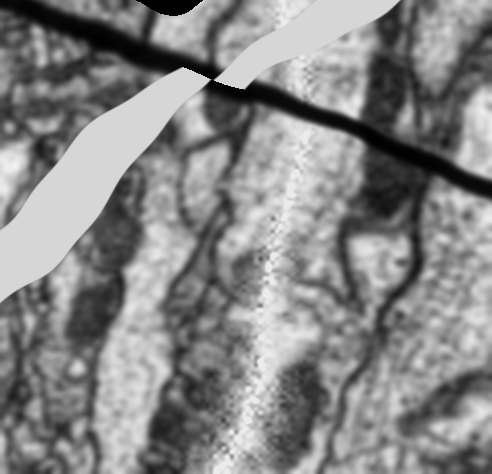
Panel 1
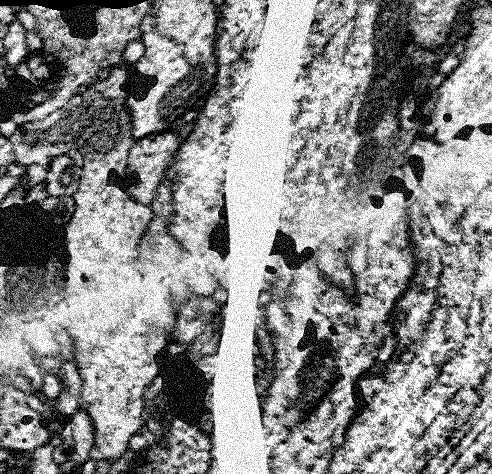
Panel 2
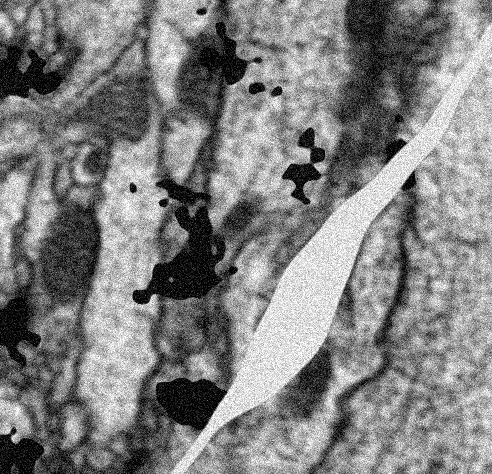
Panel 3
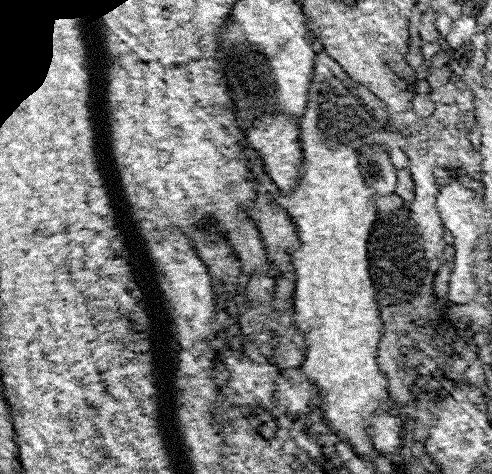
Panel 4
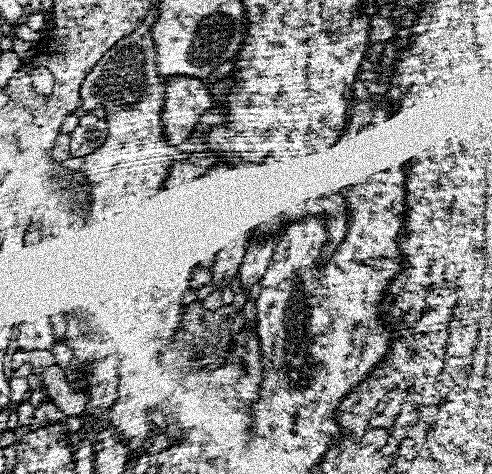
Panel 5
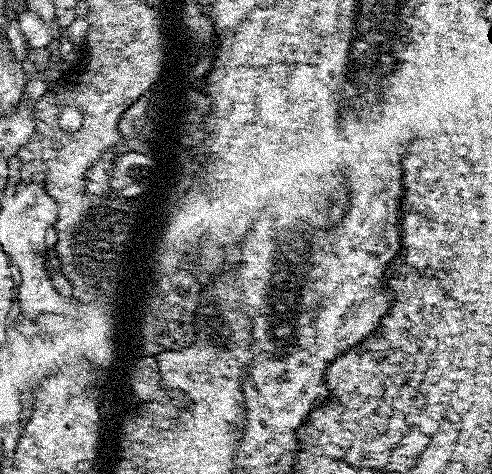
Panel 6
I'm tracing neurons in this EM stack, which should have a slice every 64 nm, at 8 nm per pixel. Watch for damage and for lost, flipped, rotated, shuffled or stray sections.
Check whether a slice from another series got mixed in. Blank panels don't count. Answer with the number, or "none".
none

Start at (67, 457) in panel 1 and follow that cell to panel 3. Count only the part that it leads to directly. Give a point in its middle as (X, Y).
(71, 420)

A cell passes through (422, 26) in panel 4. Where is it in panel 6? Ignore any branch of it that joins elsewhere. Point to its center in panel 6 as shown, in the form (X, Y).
(65, 2)

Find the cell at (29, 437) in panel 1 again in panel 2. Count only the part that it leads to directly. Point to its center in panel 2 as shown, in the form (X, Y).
(21, 429)

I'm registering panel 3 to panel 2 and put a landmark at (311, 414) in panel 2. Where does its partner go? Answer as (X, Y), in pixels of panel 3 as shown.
(287, 430)

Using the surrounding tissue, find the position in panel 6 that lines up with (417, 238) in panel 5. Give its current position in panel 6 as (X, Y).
(413, 219)

